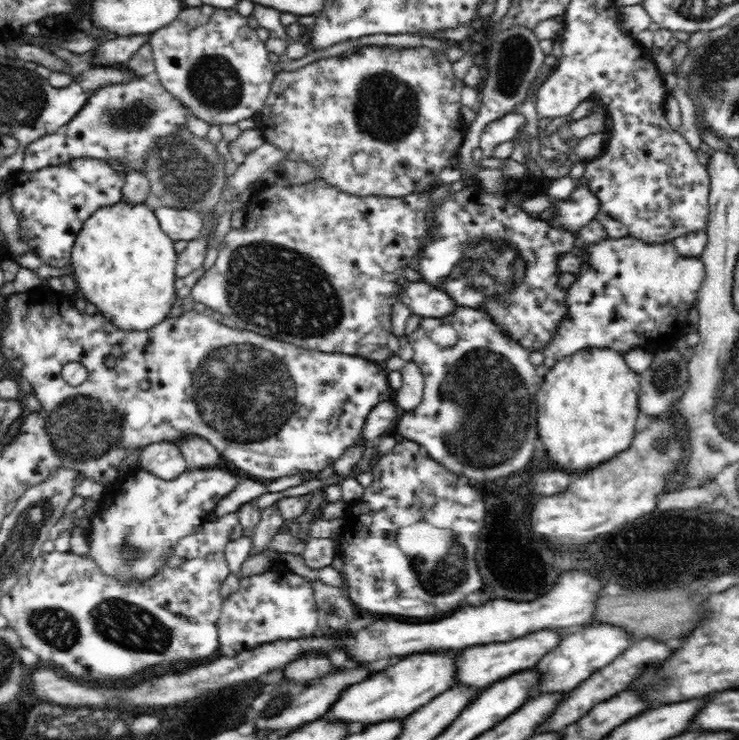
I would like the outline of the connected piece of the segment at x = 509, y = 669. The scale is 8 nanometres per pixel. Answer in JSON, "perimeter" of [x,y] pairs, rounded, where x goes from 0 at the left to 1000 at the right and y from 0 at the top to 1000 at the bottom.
{"perimeter":[[[748,850],[727,851],[687,868],[648,870],[625,878],[617,889],[617,926],[658,931],[686,914],[721,904],[725,897],[758,870],[763,858]]]}

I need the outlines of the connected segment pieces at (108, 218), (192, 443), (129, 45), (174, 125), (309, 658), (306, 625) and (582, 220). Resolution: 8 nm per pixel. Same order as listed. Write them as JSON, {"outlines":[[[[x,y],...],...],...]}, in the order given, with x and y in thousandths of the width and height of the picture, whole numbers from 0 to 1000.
{"outlines":[[[[160,272],[133,281],[104,315],[96,341],[107,399],[168,449],[208,445],[231,427],[241,404],[235,330],[198,274],[181,278]]],[[[254,586],[252,592],[238,593],[237,603],[246,611],[254,626],[254,634],[271,631],[309,631],[306,624],[292,611],[287,599],[276,591]]],[[[203,46],[161,49],[130,64],[130,81],[123,86],[169,89],[179,74],[202,57]]],[[[192,105],[133,122],[111,147],[88,173],[57,184],[35,199],[26,235],[84,222],[100,212],[146,216],[152,211],[160,219],[169,220],[176,230],[192,230],[195,214],[208,197],[208,189],[233,178],[240,181],[241,170],[249,172],[253,155],[258,155],[217,112],[206,115]]],[[[436,884],[403,885],[392,896],[387,896],[383,907],[386,916],[401,922],[414,922],[428,919],[447,908],[452,903],[447,888]]],[[[384,754],[352,776],[323,777],[322,795],[303,808],[295,857],[299,878],[336,881],[373,865],[406,865],[430,849],[432,827],[417,781],[387,764]]],[[[785,251],[777,255],[767,272],[750,270],[750,281],[744,281],[735,292],[744,303],[763,311],[782,311],[800,297],[806,297],[812,289],[812,269],[796,253]]]]}

